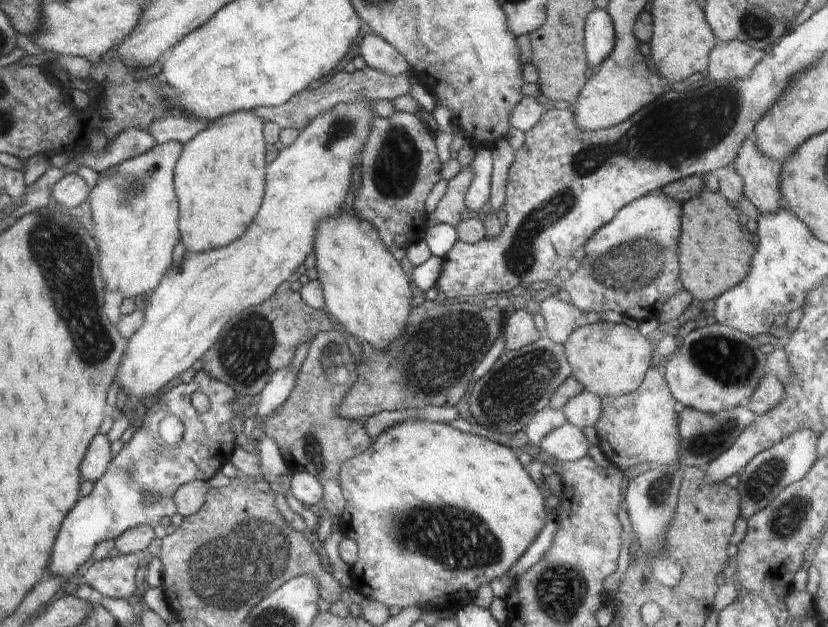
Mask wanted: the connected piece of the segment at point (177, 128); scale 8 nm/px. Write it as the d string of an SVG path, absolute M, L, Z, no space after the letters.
M171 111L157 122L154 122L147 131L155 137L157 144L177 141L182 144L188 143L203 129L211 126L214 121L201 121L193 119L182 112Z

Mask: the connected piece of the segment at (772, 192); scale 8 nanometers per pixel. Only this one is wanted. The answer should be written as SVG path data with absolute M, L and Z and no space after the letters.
M753 136L743 143L735 165L744 184L743 195L759 213L775 214L783 208L780 189L783 166L763 156L755 146Z

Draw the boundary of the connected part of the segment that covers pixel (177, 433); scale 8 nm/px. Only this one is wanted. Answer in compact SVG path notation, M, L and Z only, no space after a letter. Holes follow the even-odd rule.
M200 371L196 373L195 378L188 384L182 383L178 384L178 386L174 386L174 388L170 388L170 390L166 390L162 393L154 402L148 403L146 405L147 415L146 422L142 424L138 428L134 435L124 446L122 446L122 450L116 454L115 458L112 458L112 463L109 466L109 470L107 473L103 475L99 480L94 481L94 488L92 488L92 492L88 494L85 498L80 498L79 503L74 507L70 514L68 514L68 520L64 522L64 530L60 530L60 542L56 542L56 554L52 556L52 566L50 566L50 570L52 572L56 572L56 574L60 574L61 580L66 580L64 576L70 576L70 574L74 574L82 564L86 564L88 562L88 558L90 558L90 554L92 554L92 550L94 550L94 546L102 540L116 539L120 537L124 532L129 529L134 529L136 526L147 525L154 528L157 524L167 524L175 513L177 513L177 509L173 500L173 495L176 493L176 490L183 486L185 483L190 483L191 481L200 480L209 480L215 472L228 462L231 461L232 447L235 444L236 434L233 431L230 420L231 418L240 412L243 408L238 405L237 400L238 396L232 391L232 388L229 388L227 385L224 385L222 382L218 380L209 378L204 372ZM195 392L201 392L206 395L206 398L210 399L210 408L206 410L206 412L198 412L196 408L194 408L194 404L192 404L192 394ZM143 492L152 492L160 495L160 499L162 501L156 501L149 506L145 506L142 503L142 493Z

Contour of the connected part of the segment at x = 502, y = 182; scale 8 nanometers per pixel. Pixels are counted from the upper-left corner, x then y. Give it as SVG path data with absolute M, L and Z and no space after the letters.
M506 139L500 140L492 149L493 170L491 173L491 194L487 209L491 214L501 211L506 202L508 170L514 161L514 154Z

